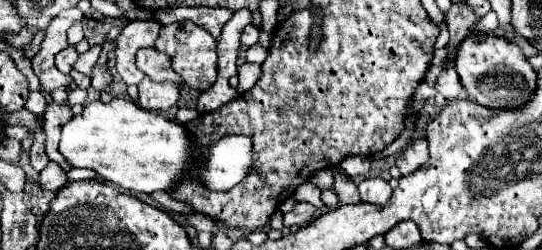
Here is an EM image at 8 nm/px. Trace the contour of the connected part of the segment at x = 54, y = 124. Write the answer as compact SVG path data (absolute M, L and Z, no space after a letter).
M51 103L45 113L45 147L47 147L47 157L51 161L57 161L65 171L71 167L69 161L59 153L59 137L61 137L61 127L73 117L71 107L59 107L57 103Z

